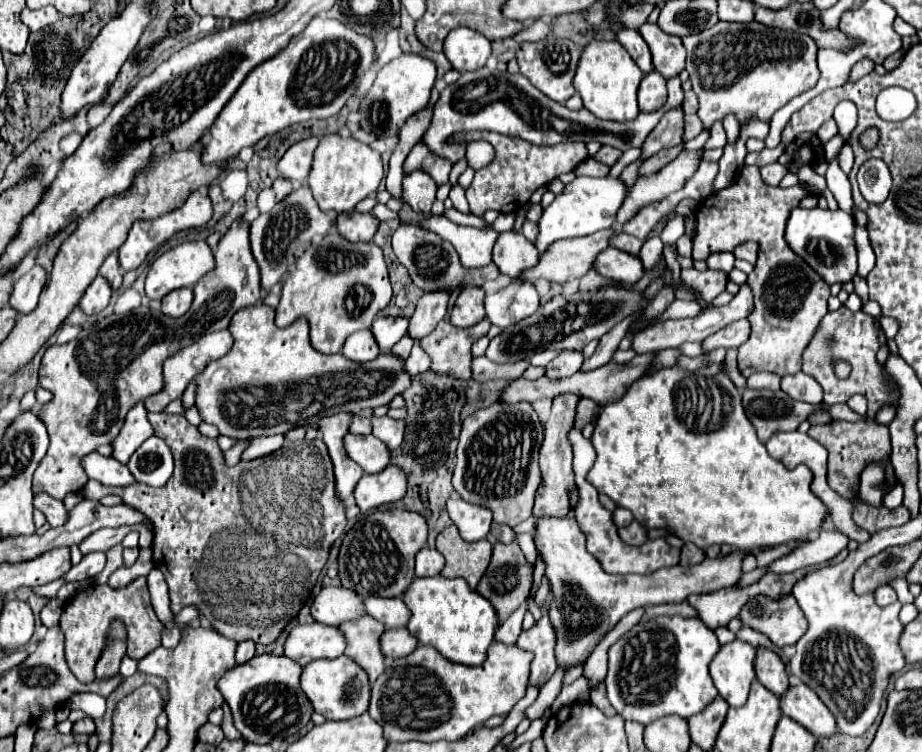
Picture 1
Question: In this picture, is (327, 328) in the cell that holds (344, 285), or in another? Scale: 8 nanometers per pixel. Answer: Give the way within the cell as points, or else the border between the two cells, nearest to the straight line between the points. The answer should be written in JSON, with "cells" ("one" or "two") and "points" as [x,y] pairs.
{"cells":"one","points":[[323,324]]}

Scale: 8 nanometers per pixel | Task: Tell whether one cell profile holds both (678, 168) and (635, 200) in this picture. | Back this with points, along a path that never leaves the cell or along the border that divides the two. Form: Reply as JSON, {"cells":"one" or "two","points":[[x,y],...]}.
{"cells":"one","points":[[659,187]]}

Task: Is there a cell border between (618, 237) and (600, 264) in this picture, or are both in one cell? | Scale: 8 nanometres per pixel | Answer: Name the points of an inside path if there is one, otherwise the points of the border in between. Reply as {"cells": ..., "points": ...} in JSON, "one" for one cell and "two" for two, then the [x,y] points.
{"cells":"two","points":[[610,246],[621,251],[626,251],[631,255],[639,256]]}

